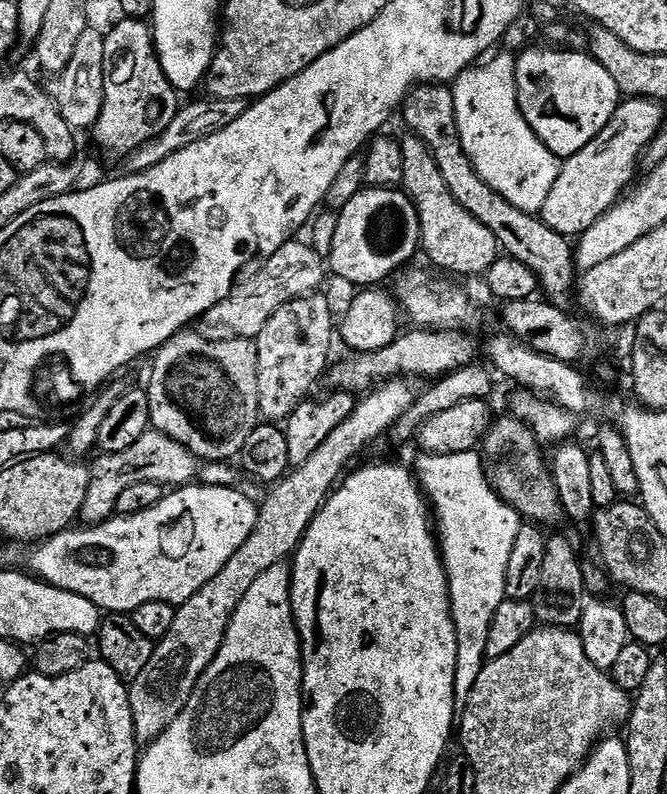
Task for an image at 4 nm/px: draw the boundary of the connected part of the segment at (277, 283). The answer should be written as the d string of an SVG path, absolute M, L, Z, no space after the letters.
M296 238L289 240L267 257L263 261L264 265L253 276L245 275L221 304L208 311L207 319L221 324L228 331L225 333L233 337L255 338L262 334L262 326L266 326L266 322L274 318L274 314L283 304L319 293L324 284L325 257L311 243L299 244L298 241Z

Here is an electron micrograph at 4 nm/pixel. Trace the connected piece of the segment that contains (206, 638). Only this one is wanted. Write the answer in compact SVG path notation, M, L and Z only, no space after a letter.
M397 378L388 380L367 393L357 403L350 418L346 418L346 422L342 422L342 426L338 426L338 430L334 430L334 434L330 434L330 438L326 438L326 442L322 446L318 446L318 450L314 452L310 462L289 471L288 475L269 491L273 492L265 498L264 504L262 500L262 509L256 529L252 531L250 538L246 538L246 542L242 544L238 554L234 554L234 558L230 558L230 562L226 562L226 566L222 570L218 570L218 574L214 574L214 578L210 578L210 582L206 582L206 586L202 586L202 590L198 590L198 594L194 594L194 598L190 598L186 603L177 607L174 626L170 626L170 634L166 634L166 638L162 638L156 644L156 652L150 658L150 666L146 666L146 670L136 676L130 684L128 697L132 706L132 717L136 722L137 745L153 744L172 725L174 718L178 718L178 714L182 714L182 710L190 702L194 690L198 687L200 679L204 677L204 671L214 662L217 654L224 649L224 639L228 633L228 627L238 606L246 598L246 590L250 590L250 586L254 586L254 582L258 582L258 578L262 578L262 574L266 574L266 570L270 570L270 566L285 563L295 553L301 542L304 541L304 535L308 533L308 527L312 525L312 520L324 507L324 501L328 499L330 493L337 487L338 481L345 475L344 467L367 444L374 443L383 432L391 433L395 429L396 423L406 414L406 410L410 410L410 406L414 406L418 397L418 389L416 390L412 384L415 383L411 379Z

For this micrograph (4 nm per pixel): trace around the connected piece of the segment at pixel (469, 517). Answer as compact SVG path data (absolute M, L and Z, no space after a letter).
M463 452L462 454L424 454L421 455L418 483L430 501L435 523L438 525L438 543L444 561L444 570L448 573L448 596L452 599L452 617L458 638L458 666L456 667L456 710L463 714L470 702L474 682L482 674L488 654L490 626L498 606L505 600L506 570L510 566L510 550L514 550L514 538L522 517L515 508L496 493L490 479L489 469L484 469L480 461L481 453Z

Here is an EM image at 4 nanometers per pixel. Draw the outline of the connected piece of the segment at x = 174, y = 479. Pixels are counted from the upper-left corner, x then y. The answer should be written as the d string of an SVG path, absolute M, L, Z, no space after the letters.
M149 430L145 436L138 438L134 446L127 450L109 452L99 457L96 468L91 469L92 482L87 490L86 502L82 506L79 519L85 525L104 524L117 515L118 498L130 486L138 486L138 482L158 482L165 486L187 486L197 479L197 457L190 449L174 442L161 432Z

